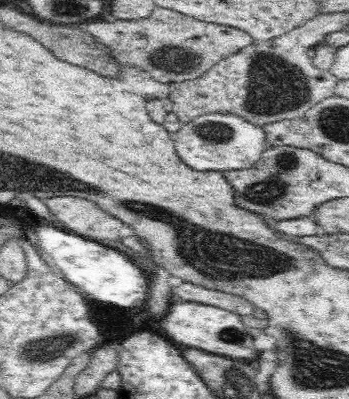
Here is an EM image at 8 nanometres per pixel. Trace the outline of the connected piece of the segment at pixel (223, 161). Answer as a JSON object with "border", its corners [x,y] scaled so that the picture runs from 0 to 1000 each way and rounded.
{"border":[[[602,286],[567,291],[553,308],[542,308],[501,336],[490,336],[496,366],[507,391],[547,421],[547,426],[702,426],[731,414],[748,386],[765,373],[756,333],[748,318],[668,288]]]}

